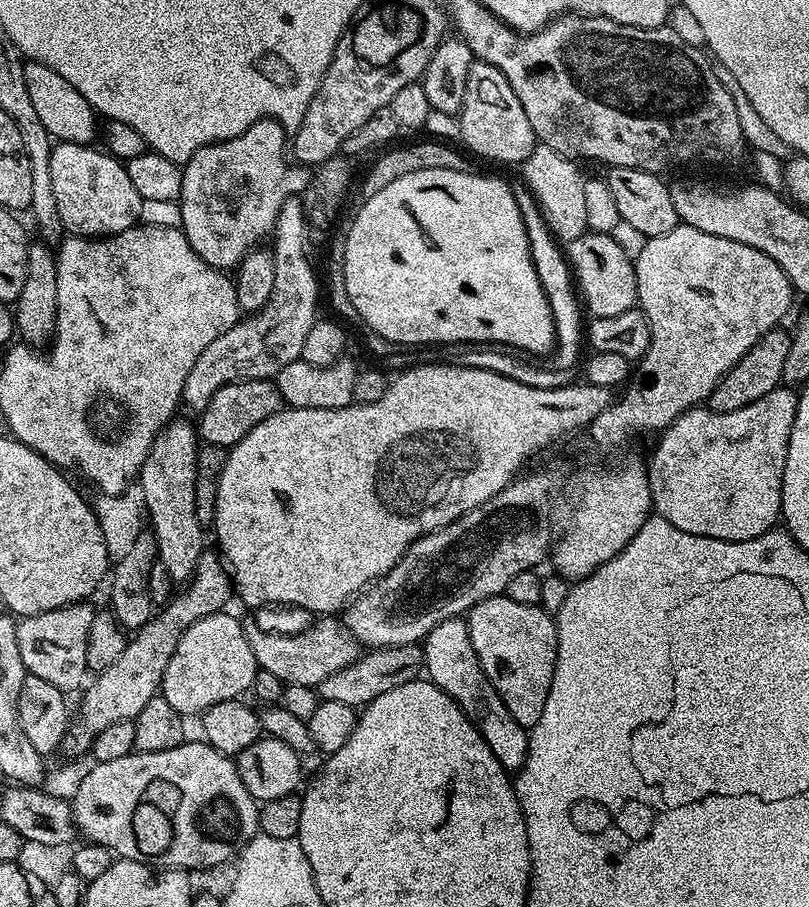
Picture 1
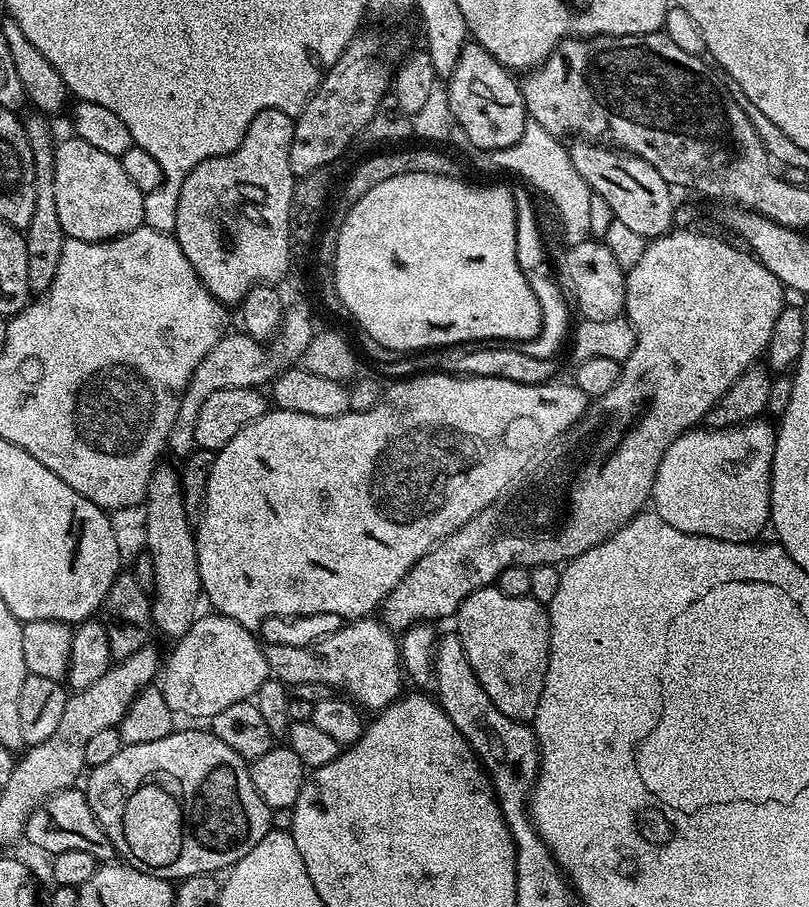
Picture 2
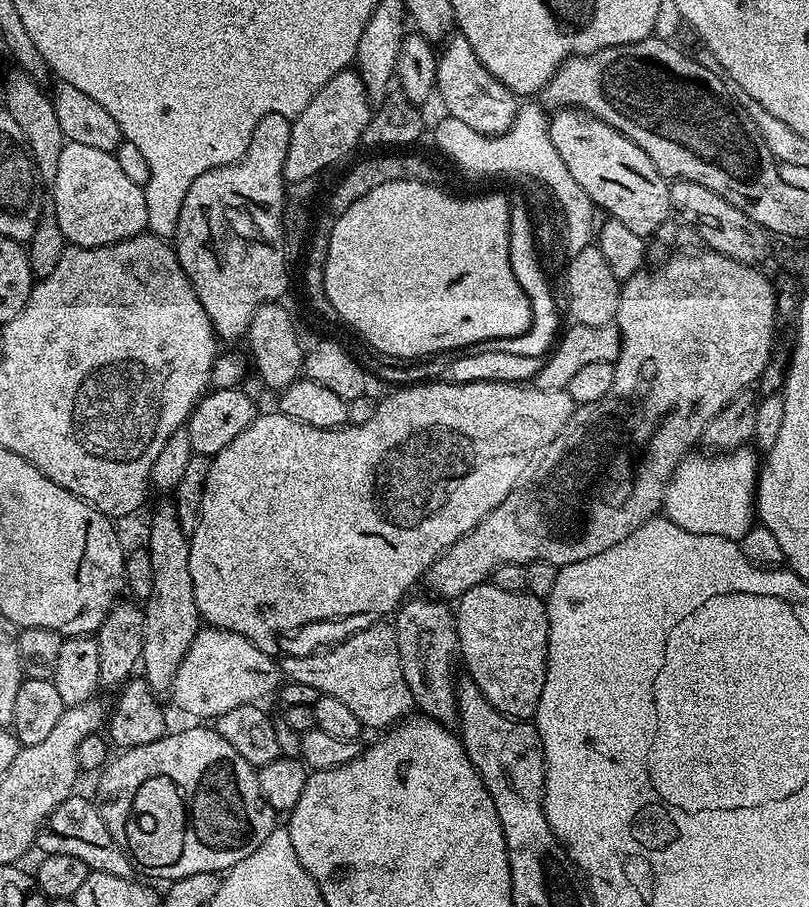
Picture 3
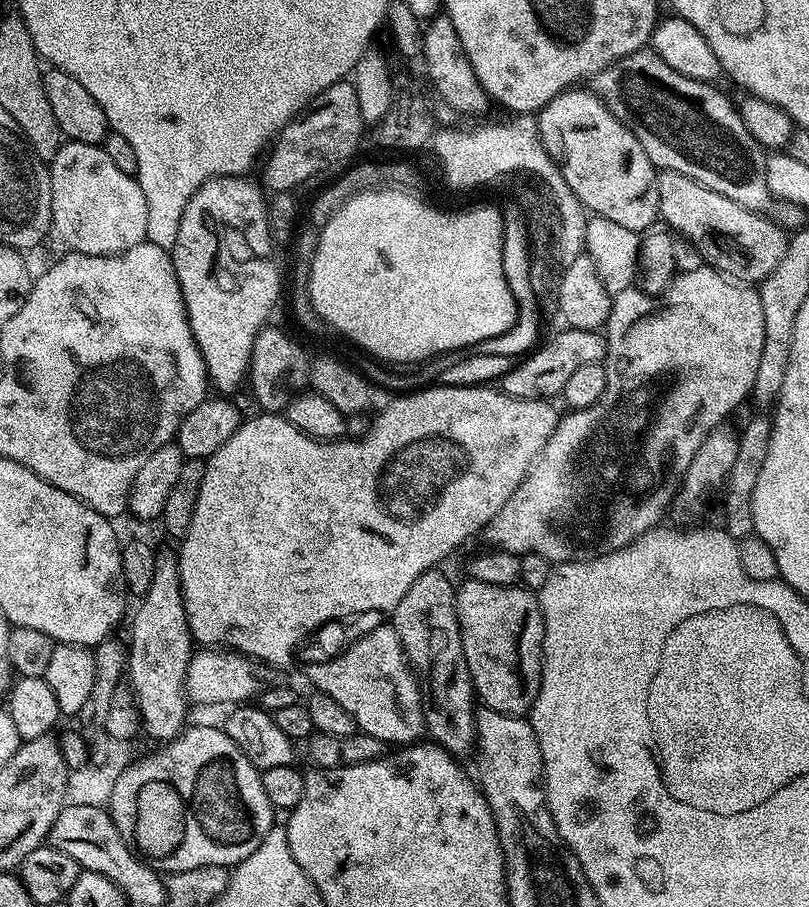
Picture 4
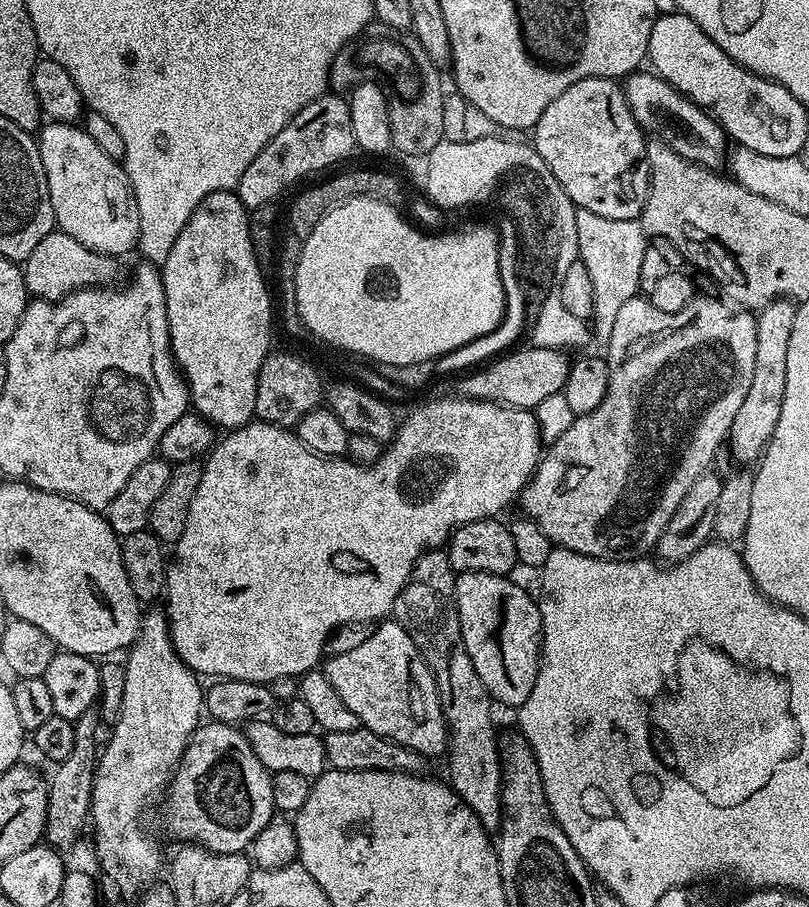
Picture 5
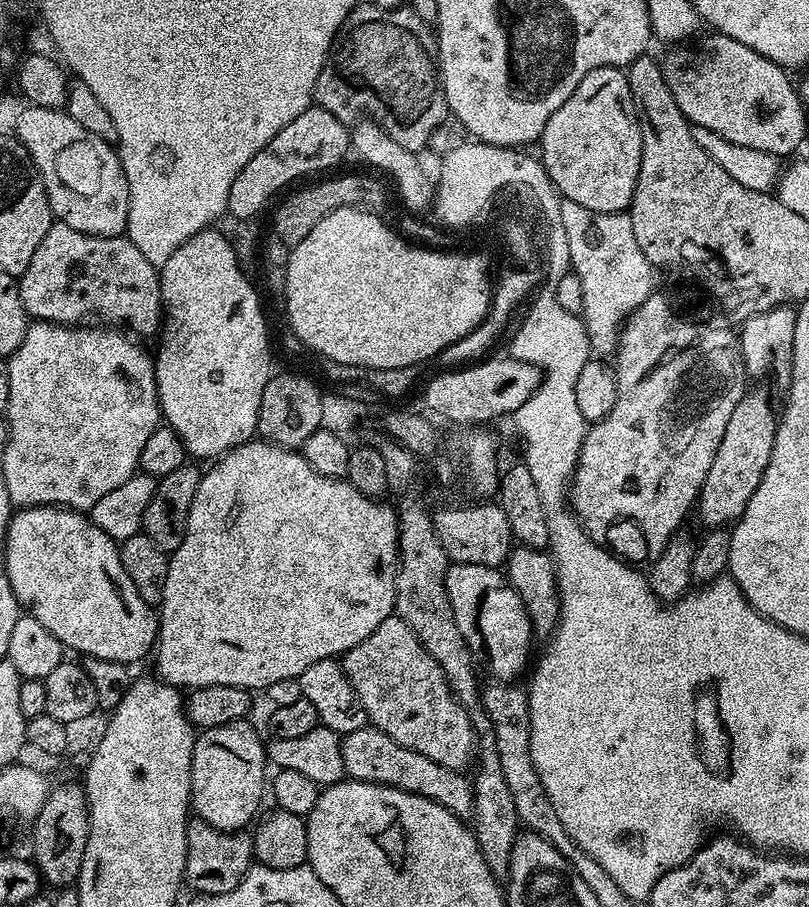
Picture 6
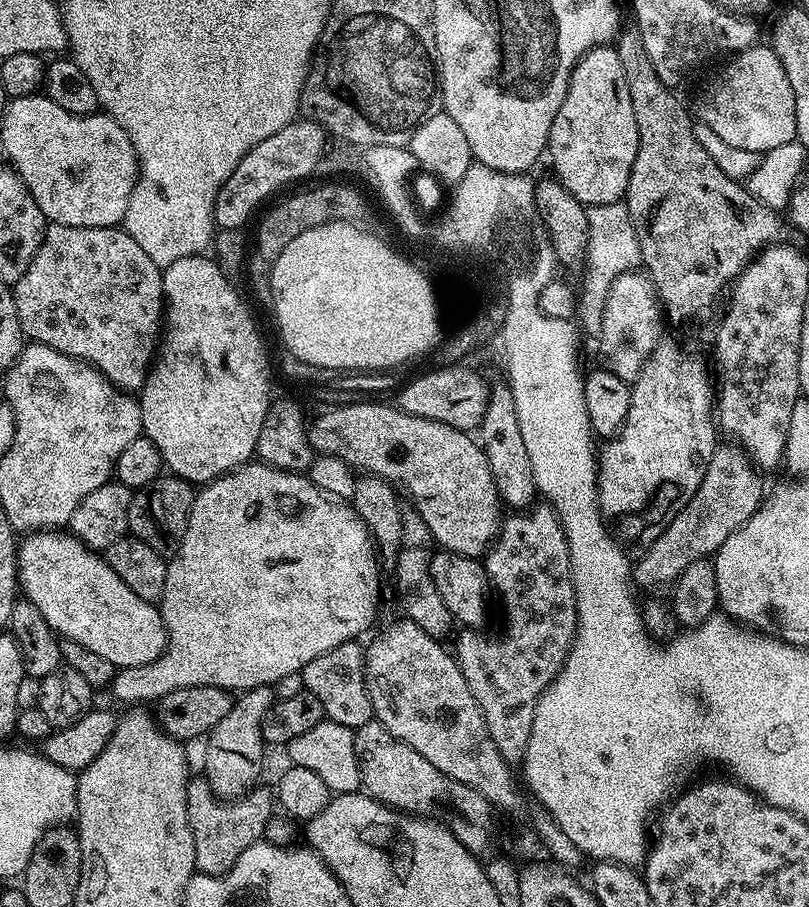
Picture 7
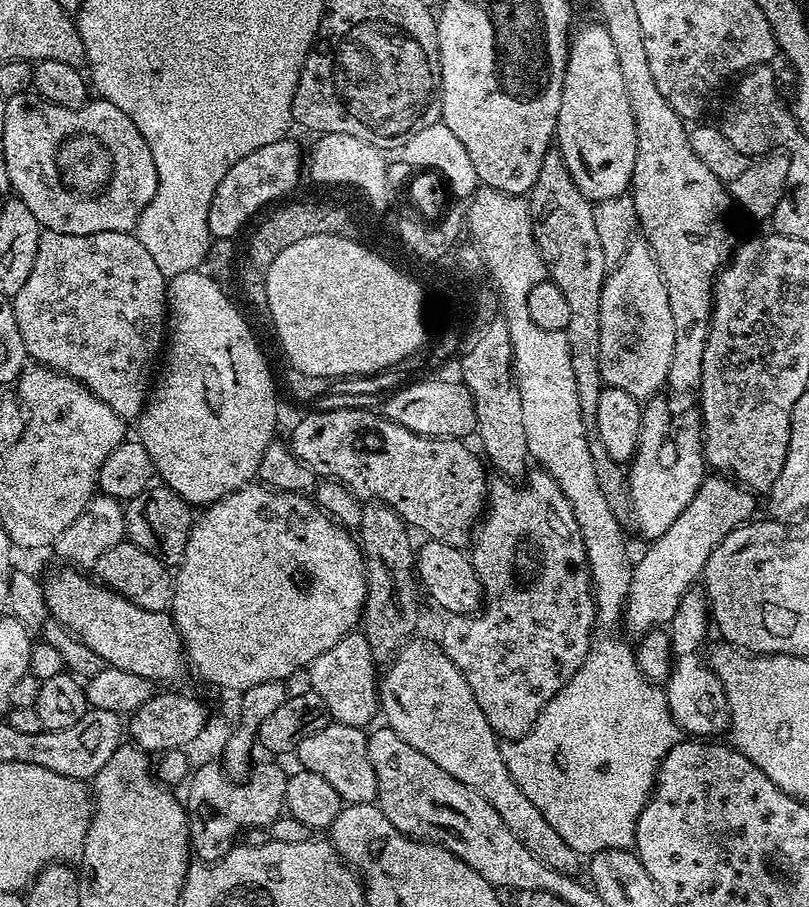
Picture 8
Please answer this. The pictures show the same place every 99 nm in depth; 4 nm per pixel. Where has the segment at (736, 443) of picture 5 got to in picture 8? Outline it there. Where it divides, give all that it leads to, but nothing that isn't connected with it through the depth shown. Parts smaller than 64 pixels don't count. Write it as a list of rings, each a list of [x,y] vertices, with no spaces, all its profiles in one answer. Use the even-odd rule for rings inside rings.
[[[712,474],[705,477],[695,492],[694,498],[687,504],[686,510],[670,522],[670,526],[659,538],[647,545],[648,549],[640,556],[636,565],[631,565],[632,577],[628,583],[628,599],[622,613],[622,625],[633,638],[645,636],[652,628],[668,626],[675,616],[678,604],[683,594],[691,589],[703,577],[704,568],[708,565],[710,554],[730,535],[735,528],[740,528],[744,523],[753,519],[756,508],[755,495],[741,485],[732,481],[729,477],[720,474]]]

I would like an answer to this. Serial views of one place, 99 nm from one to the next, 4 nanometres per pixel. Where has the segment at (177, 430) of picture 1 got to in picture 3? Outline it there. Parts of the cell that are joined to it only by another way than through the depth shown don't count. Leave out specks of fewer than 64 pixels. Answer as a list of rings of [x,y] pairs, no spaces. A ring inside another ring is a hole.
[[[171,502],[158,505],[150,521],[147,550],[154,569],[154,590],[150,590],[147,600],[142,604],[144,641],[140,664],[143,679],[148,681],[152,691],[164,694],[172,687],[175,672],[183,656],[190,650],[196,633],[201,630],[202,621],[194,602],[194,582],[190,582],[190,537],[182,530],[182,526],[178,526],[176,505]]]

